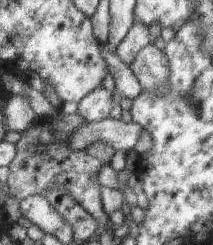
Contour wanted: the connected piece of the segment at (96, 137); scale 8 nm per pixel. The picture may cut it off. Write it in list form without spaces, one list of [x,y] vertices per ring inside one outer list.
[[[111,117],[79,126],[67,140],[73,151],[85,151],[89,145],[104,143],[115,151],[128,153],[142,136],[144,128],[134,121],[125,123]]]

